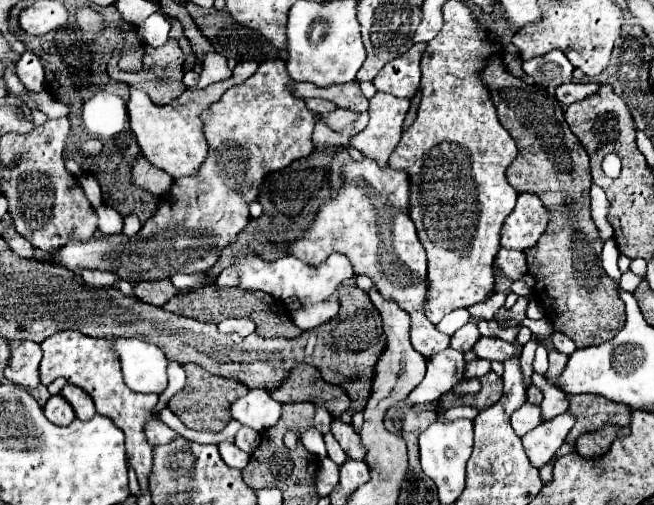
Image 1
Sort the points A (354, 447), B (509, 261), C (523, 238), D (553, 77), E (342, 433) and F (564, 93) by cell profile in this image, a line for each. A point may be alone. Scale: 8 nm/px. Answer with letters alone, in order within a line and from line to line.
A E
B
C
D
F

